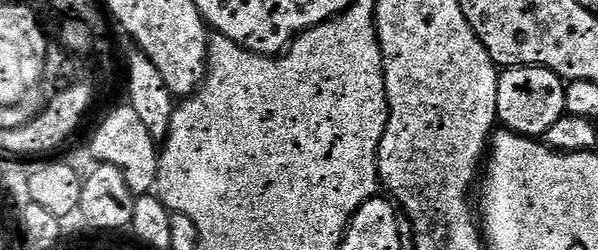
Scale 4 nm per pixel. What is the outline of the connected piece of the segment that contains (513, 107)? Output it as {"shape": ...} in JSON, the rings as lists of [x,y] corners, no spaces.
{"shape":[[[509,68],[499,77],[497,86],[497,120],[506,131],[515,132],[518,136],[532,138],[546,137],[549,126],[557,122],[567,112],[566,87],[563,77],[547,68]]]}

